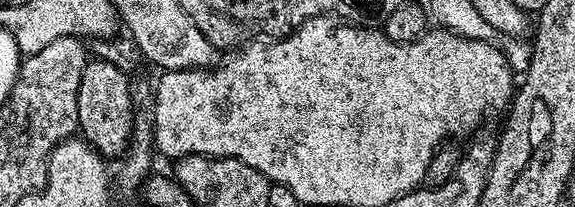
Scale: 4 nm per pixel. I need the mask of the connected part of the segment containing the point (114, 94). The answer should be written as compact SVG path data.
M92 58L81 73L81 85L77 89L78 134L104 157L122 156L131 146L131 130L137 122L131 104L131 82L117 65L100 58Z

